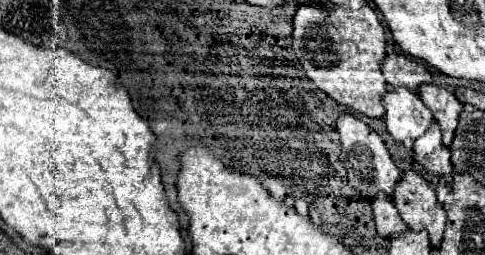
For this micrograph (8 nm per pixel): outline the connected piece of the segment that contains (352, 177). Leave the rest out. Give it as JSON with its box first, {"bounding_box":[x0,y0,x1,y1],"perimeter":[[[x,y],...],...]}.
{"bounding_box":[336,115,402,201],"perimeter":[[[340,115],[336,129],[340,133],[340,145],[342,145],[340,161],[346,167],[348,183],[352,189],[356,189],[358,197],[364,201],[372,201],[378,195],[392,197],[394,185],[402,179],[402,173],[396,167],[396,163],[392,161],[392,157],[390,157],[384,141],[380,139],[380,135],[352,115]]]}

